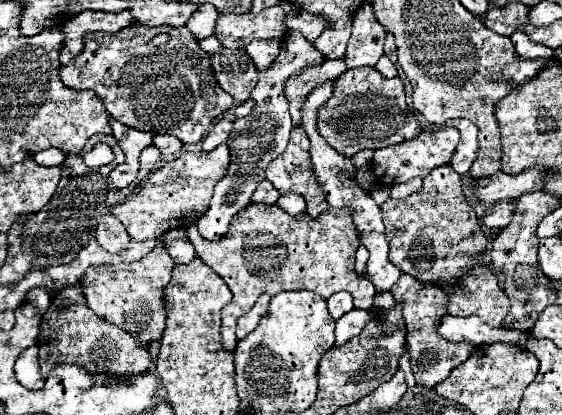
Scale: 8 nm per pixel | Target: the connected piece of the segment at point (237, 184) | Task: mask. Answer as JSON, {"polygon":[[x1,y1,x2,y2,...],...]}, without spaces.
{"polygon":[[288,31,282,39,282,51,278,59,266,71,260,71,258,83,252,89,252,99,256,101,256,107,248,117,234,121,230,139,226,143,230,149,228,173,216,183,210,209,196,221,196,227,204,239,218,241,226,235,226,231,230,229,230,223,234,221,234,215,250,207,254,187,258,187,258,183,264,179,264,171,268,163,286,149,290,131,292,131,288,101,284,97,286,77,302,71,308,65,318,65,322,61,324,61,324,55,306,37,302,37,298,31]]}

